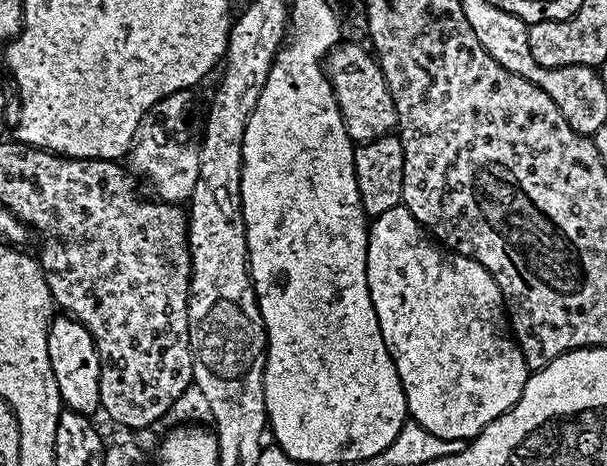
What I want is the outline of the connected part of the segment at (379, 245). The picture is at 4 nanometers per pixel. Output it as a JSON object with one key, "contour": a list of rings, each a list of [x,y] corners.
{"contour":[[[401,204],[390,208],[390,212],[382,212],[377,218],[371,219],[366,252],[366,276],[370,300],[374,304],[374,312],[382,328],[382,340],[386,340],[386,348],[394,360],[400,383],[404,385],[404,395],[408,401],[411,421],[422,424],[422,428],[426,428],[426,432],[434,432],[434,436],[442,436],[450,440],[471,440],[520,399],[524,386],[528,383],[530,373],[528,362],[524,359],[521,343],[517,341],[510,329],[510,319],[504,305],[504,293],[498,288],[494,276],[490,276],[490,272],[482,268],[482,264],[437,244],[428,231],[420,225],[420,221]]]}

